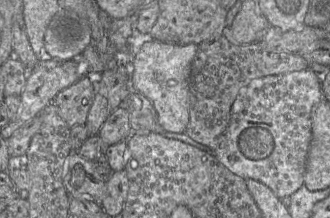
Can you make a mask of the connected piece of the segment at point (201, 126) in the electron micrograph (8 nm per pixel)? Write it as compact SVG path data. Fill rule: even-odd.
M224 35L201 43L191 65L190 118L184 133L194 141L215 150L229 125L232 106L241 89L257 78L308 68L309 63L302 55L272 51L260 43L236 45Z

